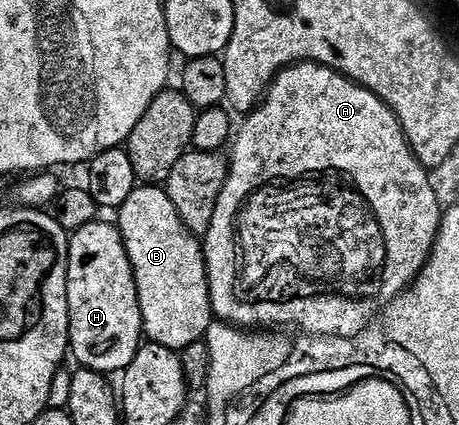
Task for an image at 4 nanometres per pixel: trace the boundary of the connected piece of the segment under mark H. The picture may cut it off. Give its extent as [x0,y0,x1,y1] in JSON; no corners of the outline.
[68,220,144,376]

